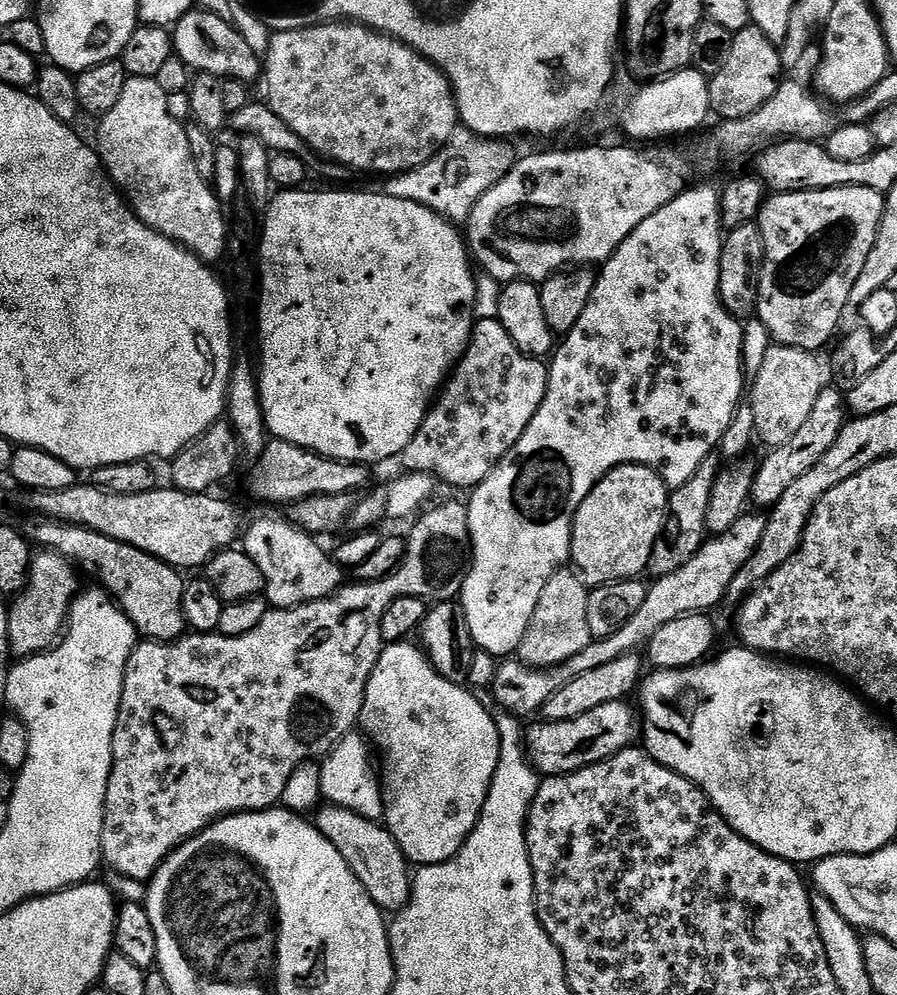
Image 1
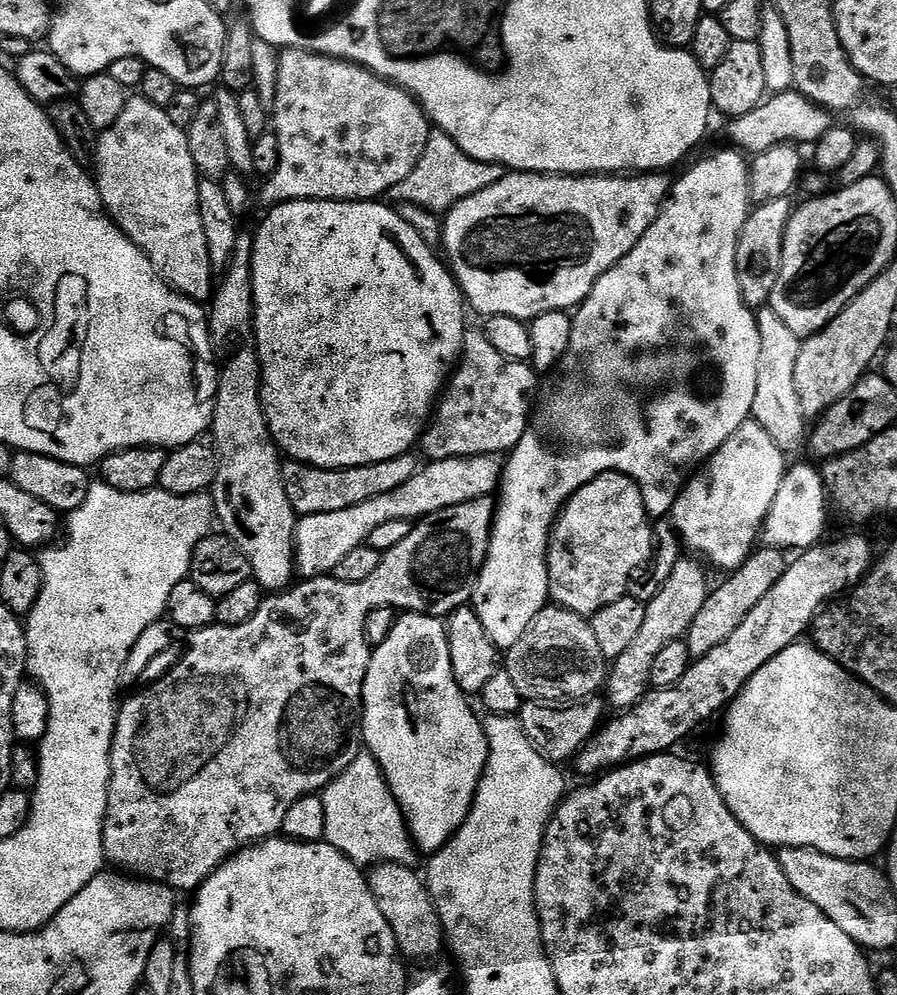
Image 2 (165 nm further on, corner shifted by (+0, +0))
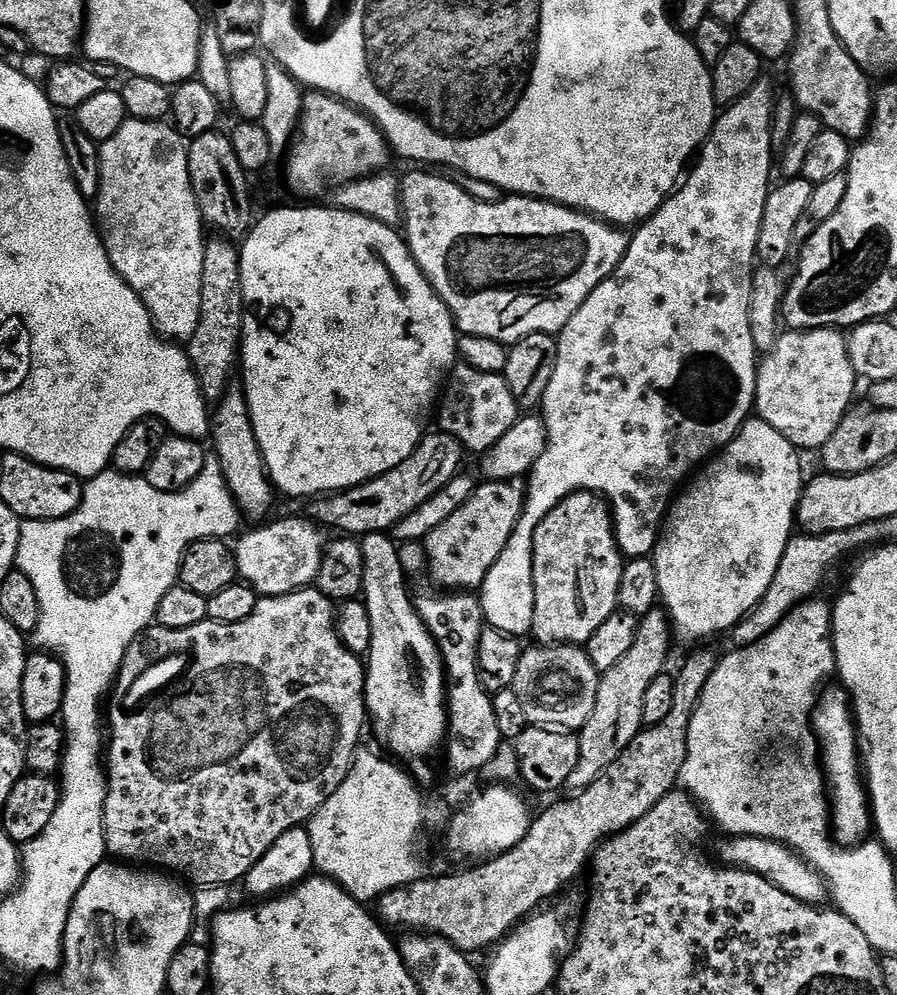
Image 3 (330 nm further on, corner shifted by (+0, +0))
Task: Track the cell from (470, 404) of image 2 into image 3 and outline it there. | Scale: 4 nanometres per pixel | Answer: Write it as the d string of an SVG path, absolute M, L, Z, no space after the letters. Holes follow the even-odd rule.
M463 362L453 367L446 380L442 399L438 404L439 431L453 436L469 453L483 454L496 445L498 438L514 426L518 419L518 409L514 402L514 394L510 394L510 386L501 374L486 374L482 370L474 370L474 366Z

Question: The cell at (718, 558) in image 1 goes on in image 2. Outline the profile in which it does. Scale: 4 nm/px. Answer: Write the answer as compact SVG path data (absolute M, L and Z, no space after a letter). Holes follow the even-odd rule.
M796 464L793 468L791 465L784 473L782 486L778 486L778 494L774 494L774 502L770 506L768 517L764 519L763 547L777 550L813 548L825 539L828 508L830 509L830 497L824 486L821 469L811 468L808 464Z

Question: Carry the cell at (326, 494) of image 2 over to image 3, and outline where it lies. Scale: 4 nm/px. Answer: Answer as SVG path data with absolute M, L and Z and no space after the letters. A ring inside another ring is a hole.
M439 430L433 432L433 436L432 433L425 435L414 454L410 454L406 462L394 466L394 470L368 480L365 484L348 488L345 492L333 492L313 499L309 503L312 505L309 506L307 515L317 525L325 529L337 528L340 531L337 533L347 534L352 538L384 534L395 529L396 524L406 518L406 514L418 510L422 502L434 498L434 494L442 491L461 471L460 463L466 457L466 449L453 436L447 436Z

